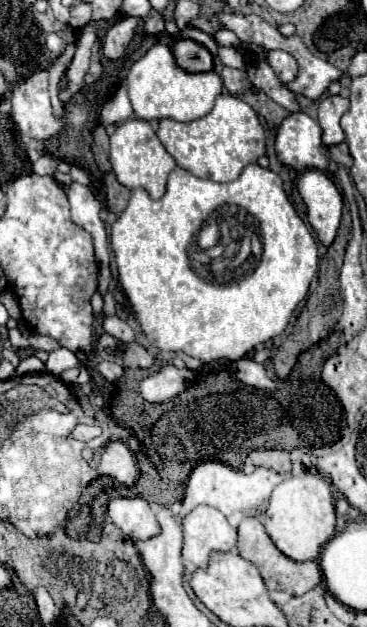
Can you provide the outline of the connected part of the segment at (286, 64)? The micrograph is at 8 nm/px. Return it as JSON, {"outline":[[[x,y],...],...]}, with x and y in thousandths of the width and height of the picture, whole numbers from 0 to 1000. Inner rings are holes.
{"outline":[[[733,81],[728,100],[771,132],[787,132],[809,123],[809,97],[777,81]]]}

